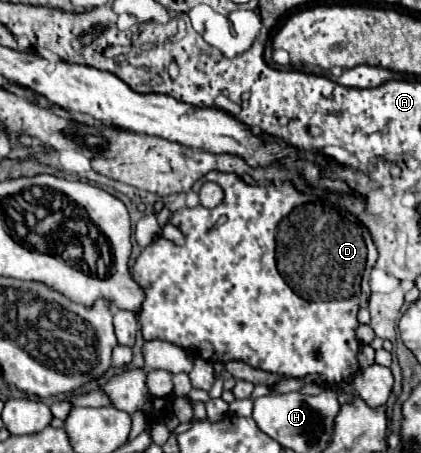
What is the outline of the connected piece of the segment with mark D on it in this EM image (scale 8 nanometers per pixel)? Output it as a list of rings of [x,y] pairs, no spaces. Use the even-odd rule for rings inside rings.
[[[209,172],[203,180],[199,180],[195,186],[193,186],[193,190],[199,190],[201,186],[203,186],[203,182],[207,182],[207,180],[211,180],[211,182],[217,182],[221,188],[223,188],[223,194],[225,194],[225,198],[223,198],[223,202],[219,204],[219,206],[215,206],[215,208],[203,208],[203,206],[195,206],[195,208],[187,208],[187,206],[183,206],[183,208],[179,208],[179,210],[175,210],[173,214],[171,214],[171,218],[169,218],[169,222],[175,226],[175,228],[179,228],[183,234],[185,234],[185,244],[183,246],[179,246],[179,244],[175,244],[175,242],[171,242],[171,240],[167,240],[167,238],[157,238],[153,244],[149,244],[147,248],[143,248],[143,252],[139,254],[139,258],[135,260],[135,264],[133,264],[133,268],[131,268],[131,276],[133,276],[133,280],[139,284],[139,288],[143,290],[143,304],[141,304],[141,312],[139,312],[139,322],[141,322],[141,332],[143,332],[143,338],[145,340],[151,340],[151,338],[163,338],[163,340],[169,340],[169,342],[173,342],[173,344],[177,344],[179,348],[183,348],[183,350],[187,350],[187,352],[191,352],[193,356],[199,356],[199,358],[205,358],[205,360],[209,360],[209,362],[229,362],[229,360],[241,360],[241,362],[247,362],[249,366],[253,366],[253,368],[259,368],[259,370],[265,370],[265,372],[275,372],[275,374],[283,374],[283,376],[287,376],[287,378],[301,378],[301,376],[309,376],[309,374],[321,374],[321,378],[323,378],[323,382],[325,382],[325,386],[329,386],[329,388],[335,388],[339,382],[343,382],[343,380],[351,380],[353,376],[355,376],[355,372],[359,370],[359,362],[357,362],[357,354],[359,354],[359,348],[361,348],[361,344],[359,344],[359,340],[357,340],[357,328],[359,328],[359,320],[357,320],[357,312],[359,312],[359,308],[367,308],[367,304],[369,304],[369,298],[371,298],[371,290],[369,290],[369,276],[371,276],[371,268],[375,266],[375,262],[377,262],[377,248],[375,248],[375,242],[373,242],[373,238],[371,238],[371,234],[369,232],[365,232],[365,228],[361,226],[361,224],[357,224],[357,222],[351,222],[351,220],[347,220],[331,202],[327,202],[327,200],[319,200],[319,198],[315,198],[315,196],[307,196],[307,194],[303,194],[303,192],[299,192],[297,188],[295,188],[295,184],[291,182],[291,180],[287,180],[287,182],[283,182],[281,186],[267,186],[267,188],[263,188],[263,186],[259,186],[259,184],[253,184],[253,186],[249,186],[249,184],[245,184],[237,174],[221,174],[221,172]],[[221,218],[227,218],[227,222],[223,222],[223,224],[219,224],[219,226],[215,226],[217,224],[217,220],[221,220]],[[211,226],[215,226],[215,230],[213,232],[207,232],[207,228],[211,228]]]

